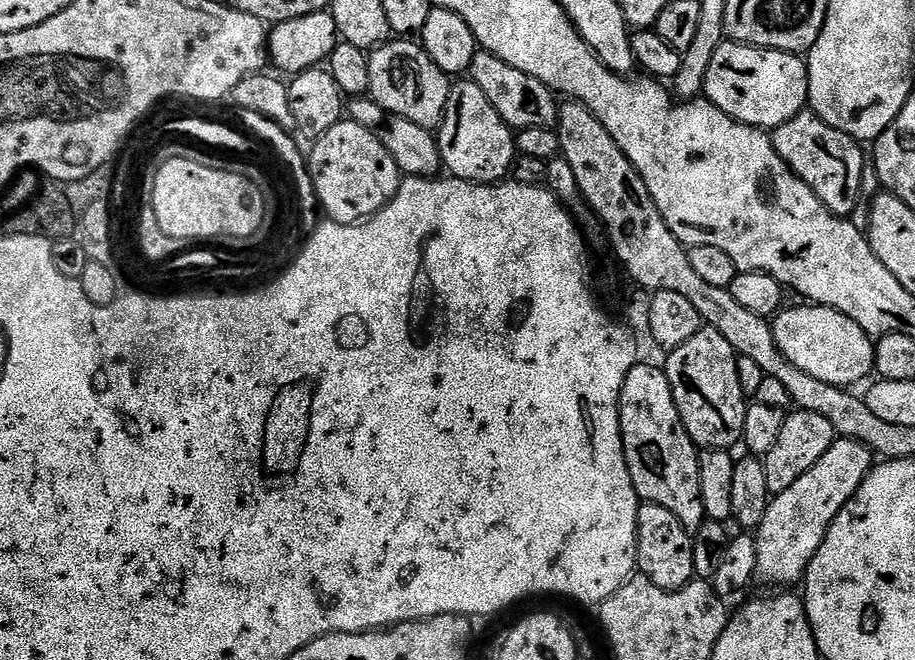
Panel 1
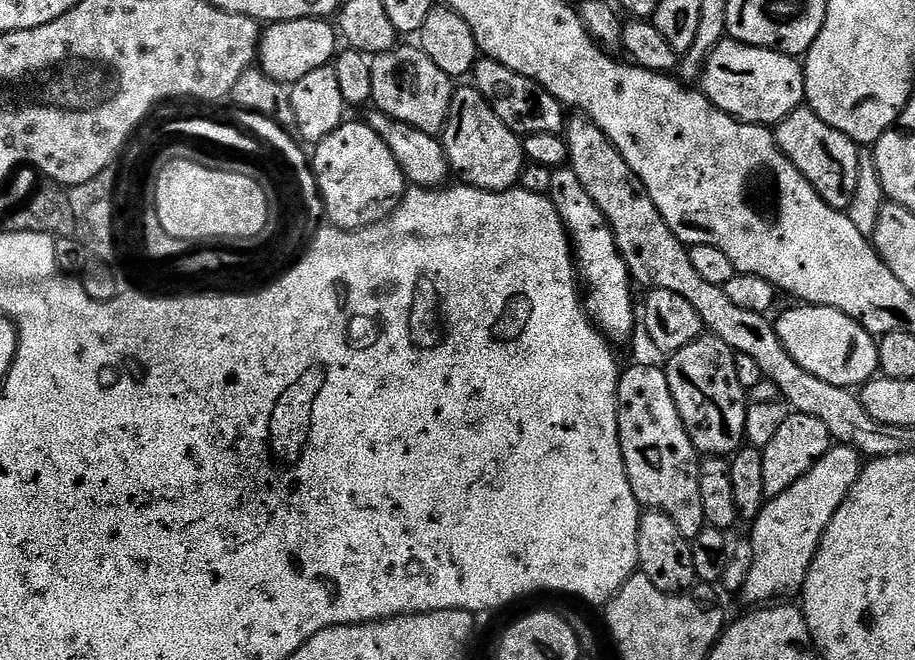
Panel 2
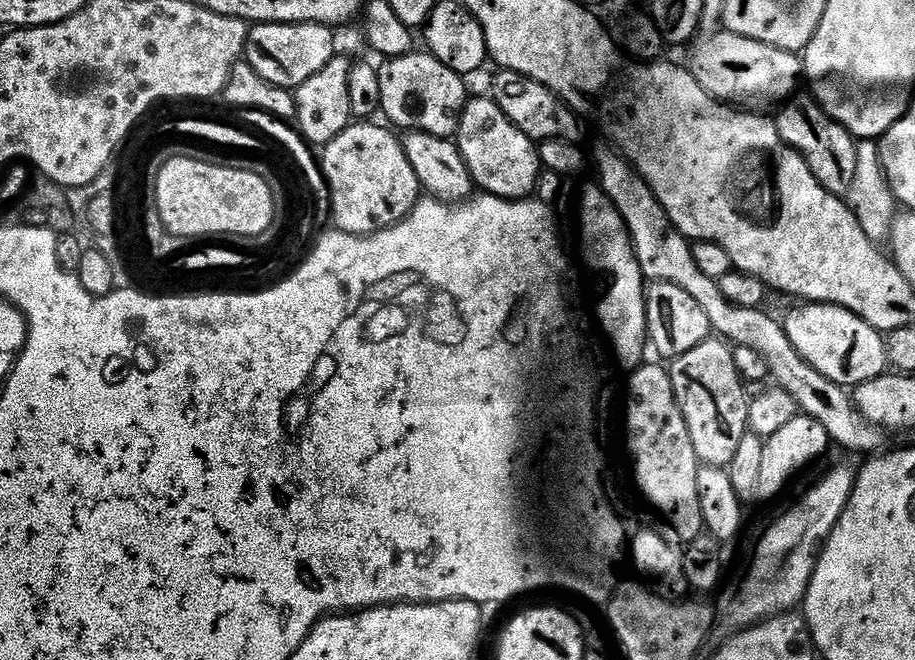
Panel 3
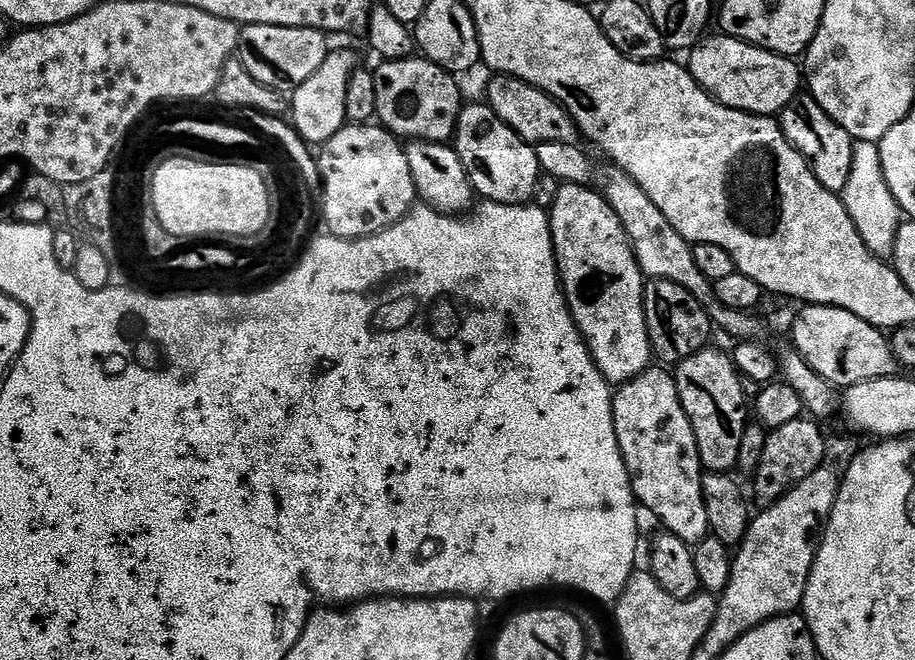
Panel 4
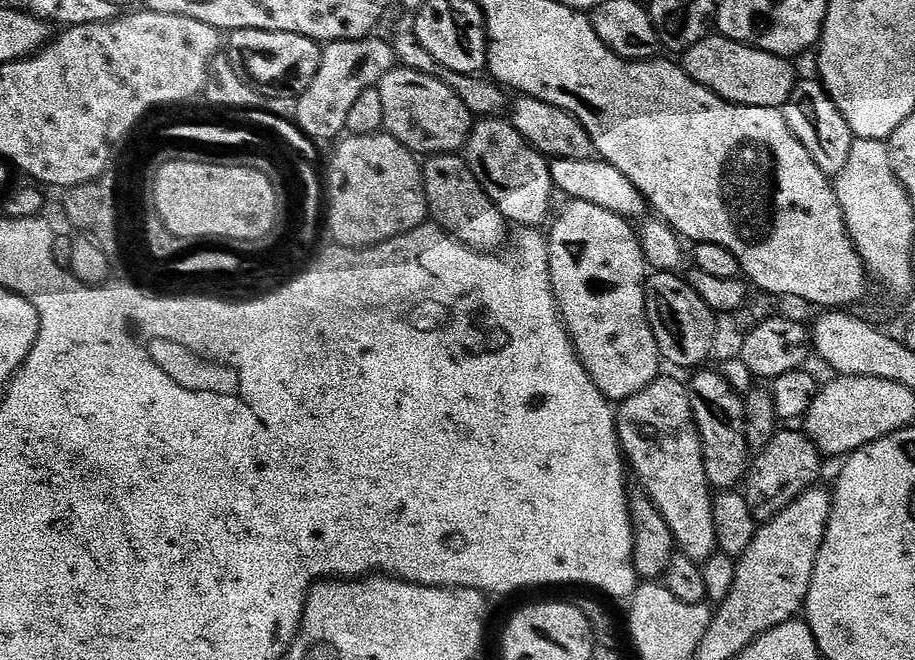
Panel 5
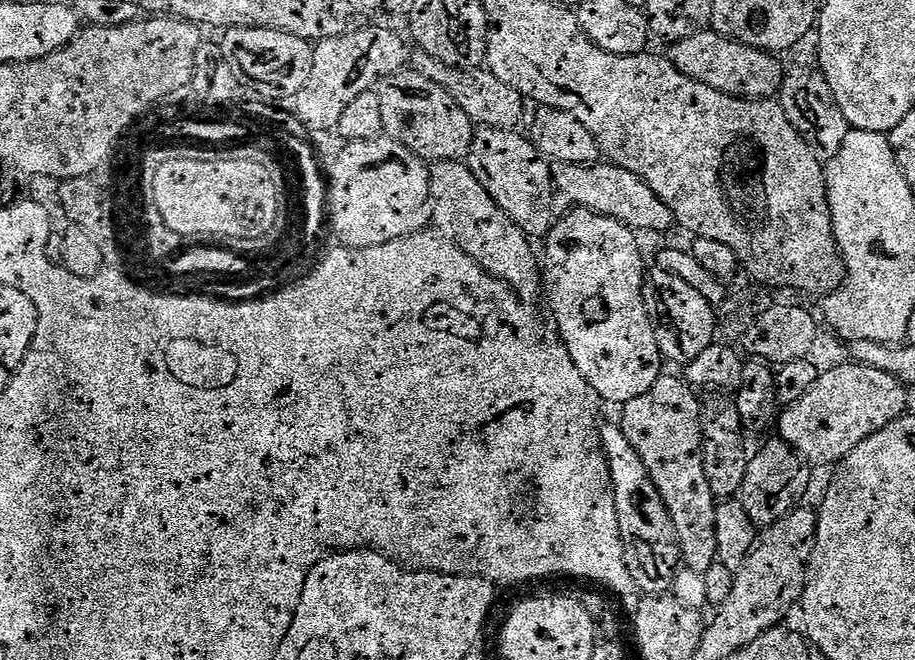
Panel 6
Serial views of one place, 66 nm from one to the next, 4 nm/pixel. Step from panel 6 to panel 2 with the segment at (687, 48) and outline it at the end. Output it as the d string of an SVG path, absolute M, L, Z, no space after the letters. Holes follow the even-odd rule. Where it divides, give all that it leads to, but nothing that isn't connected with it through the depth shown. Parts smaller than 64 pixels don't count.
M724 38L704 64L702 91L711 104L736 120L745 124L775 126L805 103L804 70L795 56Z

